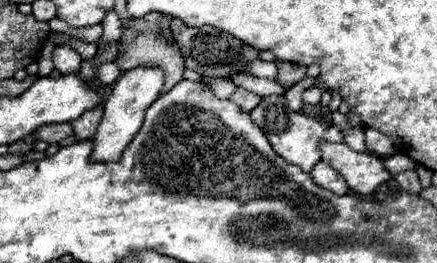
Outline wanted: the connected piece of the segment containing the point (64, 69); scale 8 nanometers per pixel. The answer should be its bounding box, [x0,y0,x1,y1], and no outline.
[53,46,81,74]

